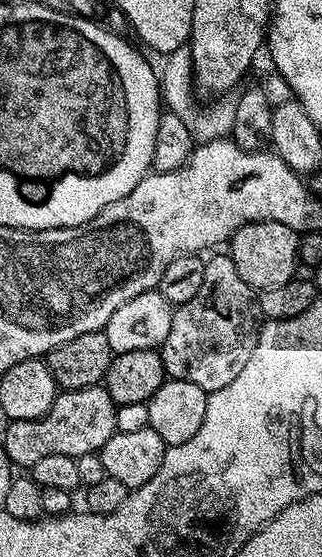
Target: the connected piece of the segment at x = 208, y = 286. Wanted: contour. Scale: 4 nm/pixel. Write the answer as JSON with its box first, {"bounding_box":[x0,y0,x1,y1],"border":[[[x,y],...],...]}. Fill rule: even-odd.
{"bounding_box":[159,255,263,393],"border":[[[229,255],[208,257],[205,260],[203,282],[199,286],[199,291],[188,302],[174,307],[171,331],[167,333],[167,338],[159,349],[166,377],[171,380],[195,382],[195,386],[208,393],[223,390],[223,386],[233,381],[239,370],[243,370],[243,366],[247,366],[251,353],[255,351],[255,342],[259,338],[263,323],[257,298],[258,293],[251,286],[247,286],[247,282],[243,282],[243,277],[239,270],[235,270],[235,262]]]}

